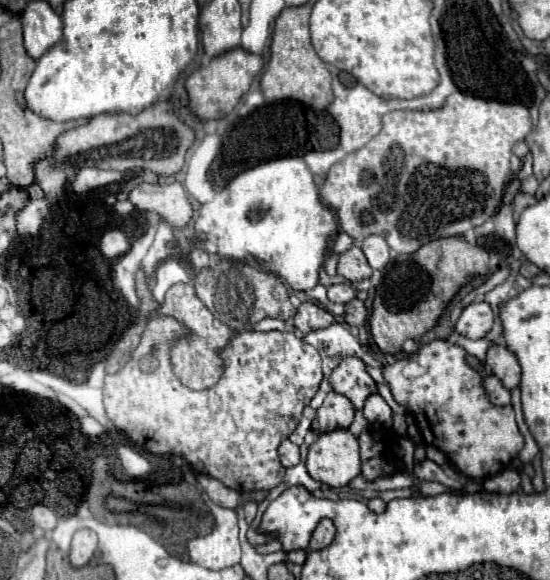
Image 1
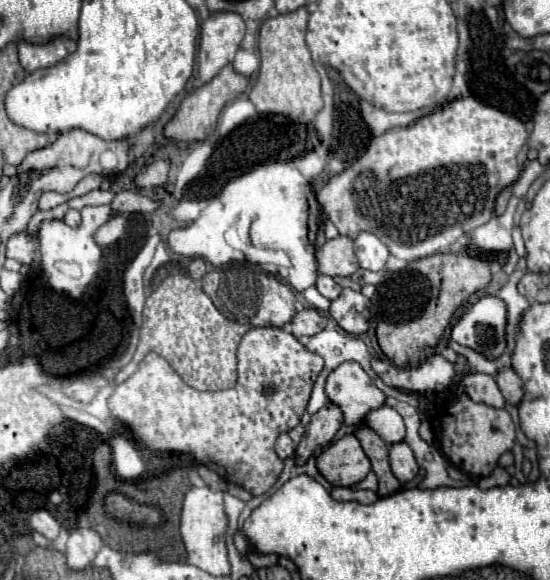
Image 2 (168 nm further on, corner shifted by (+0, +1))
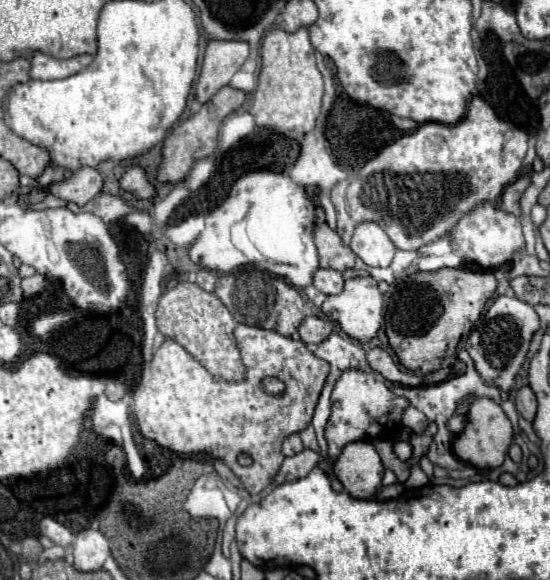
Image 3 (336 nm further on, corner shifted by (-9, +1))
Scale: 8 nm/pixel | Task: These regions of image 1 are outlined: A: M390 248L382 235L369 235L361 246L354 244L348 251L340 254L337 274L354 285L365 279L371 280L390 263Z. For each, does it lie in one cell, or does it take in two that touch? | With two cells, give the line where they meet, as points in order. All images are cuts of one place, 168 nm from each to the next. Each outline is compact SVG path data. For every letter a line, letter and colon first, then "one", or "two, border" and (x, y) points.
A: two, border (361, 246), (361, 251), (368, 264), (376, 272)

